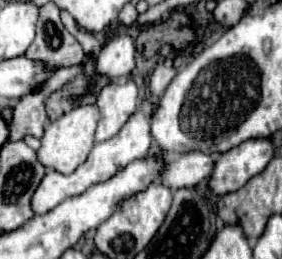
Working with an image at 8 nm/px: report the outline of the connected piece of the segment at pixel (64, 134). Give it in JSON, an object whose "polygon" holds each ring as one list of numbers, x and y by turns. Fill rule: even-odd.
{"polygon":[[95,104,77,106,71,112,63,114,59,120,55,120,41,138,41,148,37,152,39,162,47,168,53,168,61,174,71,174,81,162,85,162,89,150,93,148,93,136,99,122,99,108]]}

